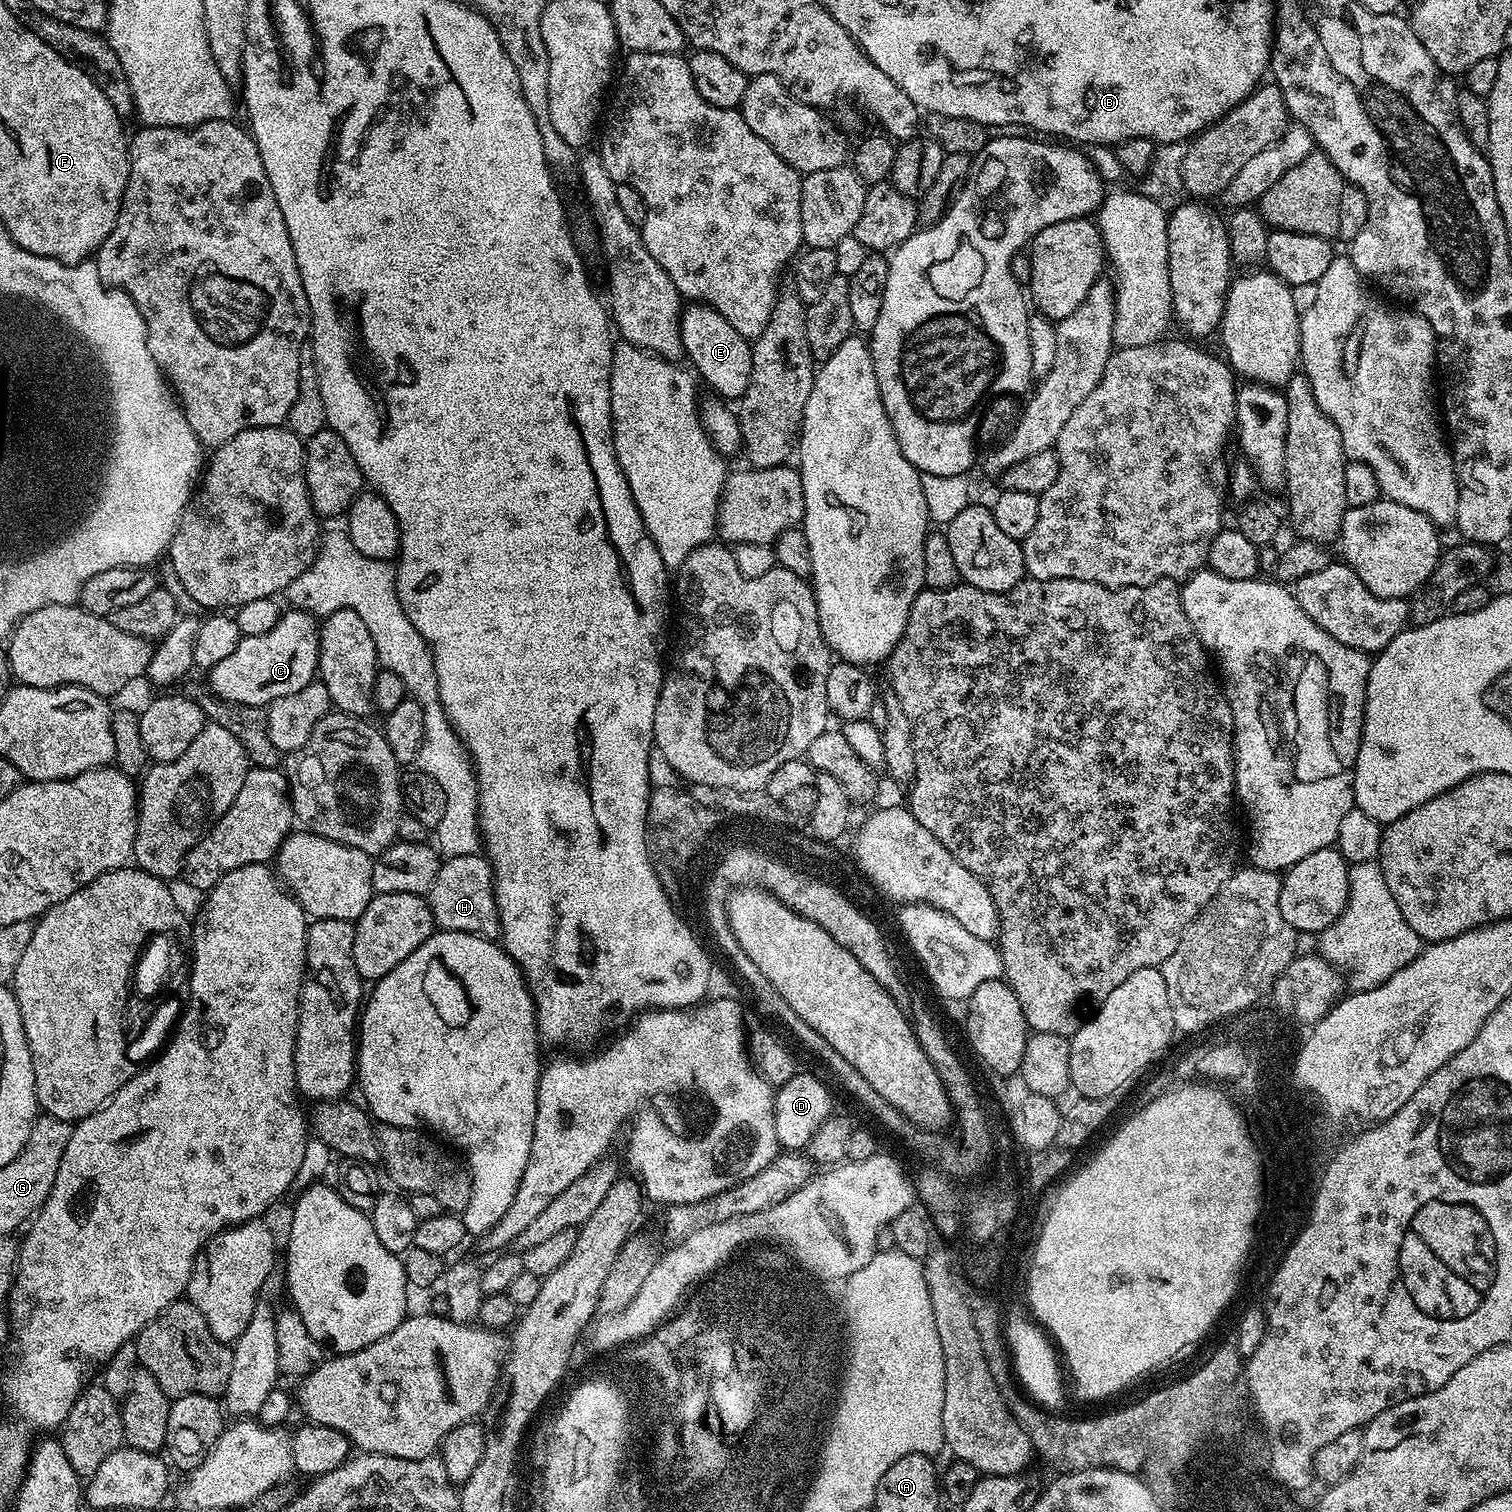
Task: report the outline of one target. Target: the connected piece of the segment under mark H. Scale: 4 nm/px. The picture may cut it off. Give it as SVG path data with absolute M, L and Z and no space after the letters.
M484 854L447 858L441 863L432 889L426 894L437 929L445 932L468 932L483 940L500 936L500 915L496 909L496 881L492 865Z

